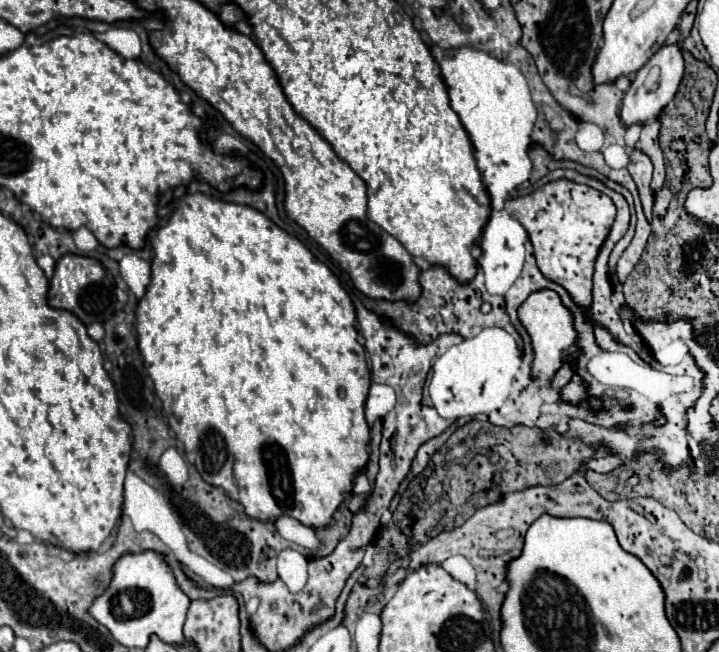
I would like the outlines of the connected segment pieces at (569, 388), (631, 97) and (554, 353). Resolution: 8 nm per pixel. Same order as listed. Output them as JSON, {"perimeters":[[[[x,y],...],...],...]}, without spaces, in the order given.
{"perimeters":[[[[575,376],[563,390],[561,390],[561,396],[563,396],[563,400],[565,402],[571,402],[571,404],[577,404],[577,402],[581,402],[581,400],[585,400],[585,398],[589,398],[591,400],[591,406],[595,406],[595,408],[599,408],[601,406],[601,402],[599,400],[595,400],[595,398],[591,398],[587,392],[585,392],[585,388],[583,388],[583,384],[581,384],[581,380],[579,380],[579,376]]],[[[677,44],[661,46],[657,50],[657,54],[653,54],[653,58],[637,72],[631,88],[625,92],[625,98],[621,104],[621,120],[627,126],[631,126],[635,122],[647,122],[647,120],[657,118],[661,114],[661,110],[673,100],[673,96],[681,84],[683,70],[685,70],[685,64],[683,64],[681,48]]],[[[541,290],[541,292],[533,292],[519,308],[519,320],[523,322],[523,326],[527,328],[527,332],[531,334],[531,342],[533,342],[533,350],[535,350],[535,360],[533,360],[533,378],[545,386],[553,374],[557,372],[557,368],[561,366],[561,358],[571,354],[575,350],[575,340],[577,334],[573,330],[573,316],[571,312],[561,304],[559,296],[551,290]]]]}

